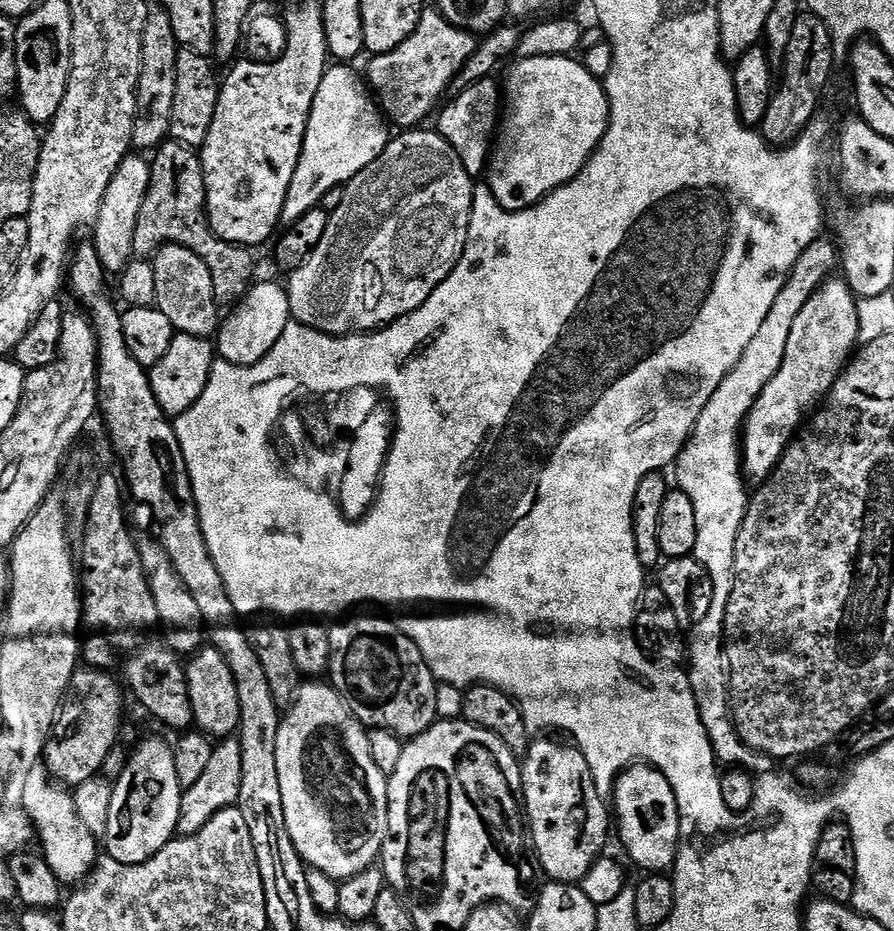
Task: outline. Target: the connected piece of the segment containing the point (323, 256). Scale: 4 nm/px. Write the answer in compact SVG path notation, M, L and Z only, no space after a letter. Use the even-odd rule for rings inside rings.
M404 130L393 135L384 153L347 184L339 207L331 212L322 242L298 271L287 277L292 320L331 336L375 332L421 308L458 266L468 245L474 177L439 131Z

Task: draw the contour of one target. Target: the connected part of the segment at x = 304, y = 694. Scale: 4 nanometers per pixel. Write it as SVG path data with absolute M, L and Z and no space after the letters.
M328 682L305 683L278 730L278 784L282 786L282 808L290 838L309 869L322 870L337 882L350 880L373 867L381 859L388 837L388 776L374 762L368 733L369 729Z

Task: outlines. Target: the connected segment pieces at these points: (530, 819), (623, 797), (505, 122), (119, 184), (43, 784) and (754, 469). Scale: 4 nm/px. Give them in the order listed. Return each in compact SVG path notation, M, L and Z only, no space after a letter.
M544 738L533 739L532 745L528 747L528 753L522 758L522 775L524 777L524 787L522 789L522 804L526 809L526 820L530 825L530 844L534 849L534 855L538 861L539 867L542 869L543 875L549 881L557 884L575 884L579 885L584 876L595 866L596 861L602 856L604 847L608 844L608 816L610 820L610 808L606 803L605 797L601 795L601 789L596 785L594 774L590 770L590 766L586 762L584 753L571 743L559 744L556 740L540 740Z
M647 762L625 768L614 785L614 816L620 819L620 836L632 847L632 860L648 874L664 874L675 865L680 847L680 802L672 783Z
M572 56L517 59L511 68L508 85L502 88L502 119L486 183L503 208L521 212L584 169L606 134L610 106L602 81Z
M129 154L124 157L114 178L110 178L110 186L106 186L106 198L102 198L102 206L98 210L98 218L94 225L94 243L98 250L98 258L108 274L124 272L128 263L134 259L134 232L138 230L142 204L146 202L152 182L152 165L140 156L143 155Z
M37 766L32 772L26 782L26 798L22 807L38 831L38 840L44 843L44 861L50 870L54 870L58 879L65 885L75 885L89 876L98 859L97 837L92 836L86 828L86 822L82 822L76 809L75 795L64 784L53 779L47 767Z
M832 278L821 284L816 293L806 302L806 306L802 306L802 314L798 314L790 330L790 342L786 342L786 354L782 366L778 374L764 387L742 430L742 467L749 481L763 482L771 476L776 469L776 463L780 461L796 433L819 409L822 401L835 386L836 379L844 371L850 357L857 351L860 340L857 303L857 297L847 283L843 279Z

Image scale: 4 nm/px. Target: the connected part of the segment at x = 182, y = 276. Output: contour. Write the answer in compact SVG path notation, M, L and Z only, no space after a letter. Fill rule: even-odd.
M165 244L157 249L152 261L155 266L154 278L157 279L158 298L155 307L170 319L170 324L177 333L204 339L213 337L219 331L222 320L214 294L213 275L205 260L197 252L181 244Z

